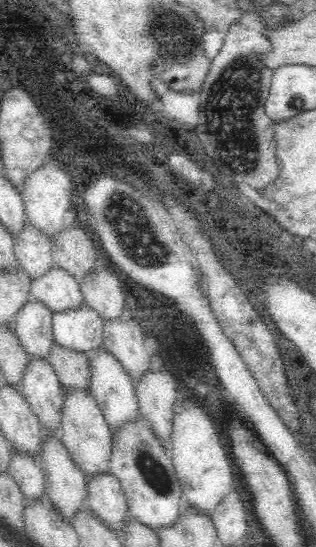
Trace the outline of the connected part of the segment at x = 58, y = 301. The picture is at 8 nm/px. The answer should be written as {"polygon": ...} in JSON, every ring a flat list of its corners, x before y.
{"polygon":[[52,264,46,272,38,272,32,282,30,296,38,302,44,302,54,312,76,308,84,302,80,280,76,280,72,272,60,268,58,264]]}

